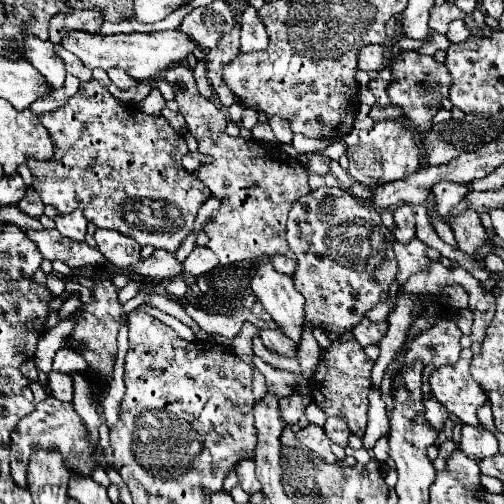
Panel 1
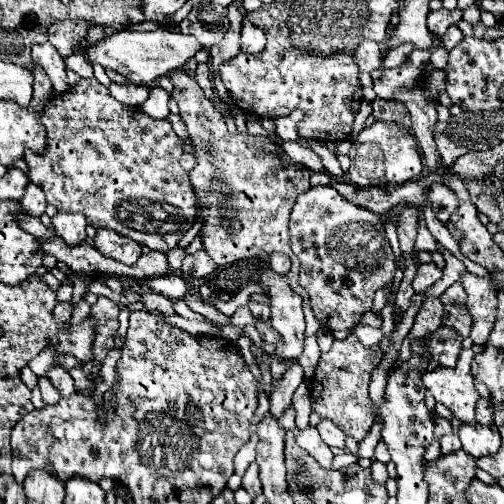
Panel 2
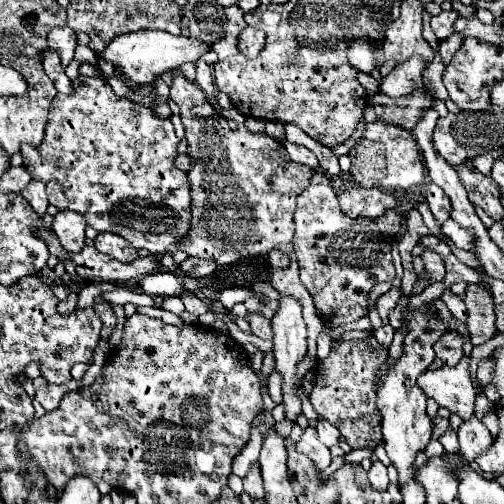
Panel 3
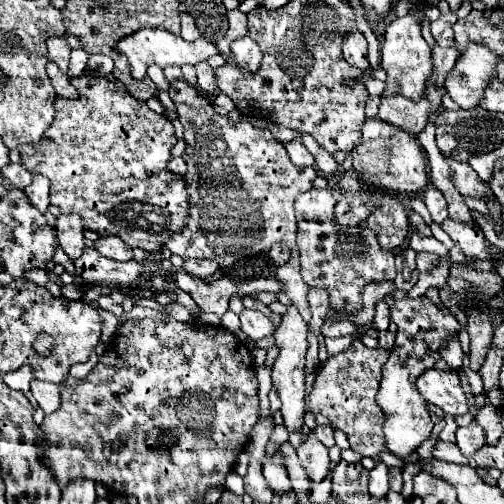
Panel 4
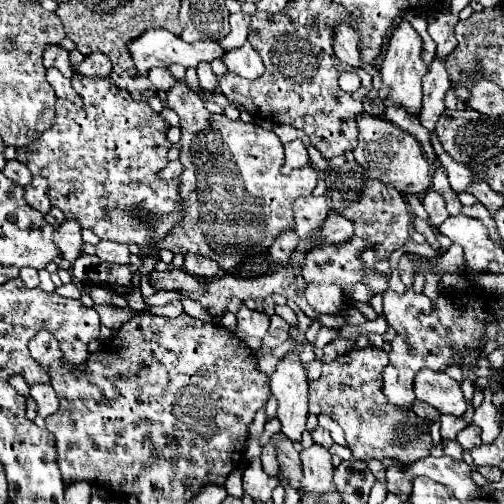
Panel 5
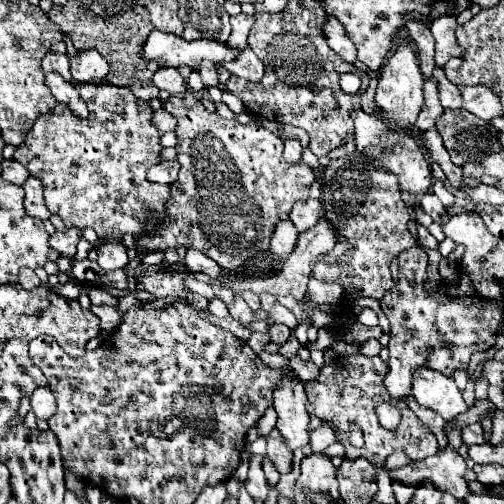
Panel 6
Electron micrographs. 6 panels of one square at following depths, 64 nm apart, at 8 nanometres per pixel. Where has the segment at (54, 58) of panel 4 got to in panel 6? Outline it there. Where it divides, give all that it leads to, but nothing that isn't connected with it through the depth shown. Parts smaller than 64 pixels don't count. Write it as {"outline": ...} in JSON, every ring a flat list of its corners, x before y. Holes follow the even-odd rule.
{"outline":[[48,52,44,56,44,60,42,60,42,70,44,70,44,74,56,72,64,80,72,80,72,76,70,76,70,64,68,64,68,56,66,54,52,54,52,52]]}

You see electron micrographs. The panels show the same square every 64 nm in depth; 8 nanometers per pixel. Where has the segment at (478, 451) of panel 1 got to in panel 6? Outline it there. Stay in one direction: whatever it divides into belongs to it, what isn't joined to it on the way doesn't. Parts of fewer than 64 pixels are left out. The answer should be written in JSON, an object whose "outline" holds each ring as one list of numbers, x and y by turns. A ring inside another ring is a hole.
{"outline":[[482,424,464,426,464,428,462,428,462,440,464,440,464,444,468,444,468,446,472,446,472,444,484,444,486,438,484,438,484,428,482,428]]}

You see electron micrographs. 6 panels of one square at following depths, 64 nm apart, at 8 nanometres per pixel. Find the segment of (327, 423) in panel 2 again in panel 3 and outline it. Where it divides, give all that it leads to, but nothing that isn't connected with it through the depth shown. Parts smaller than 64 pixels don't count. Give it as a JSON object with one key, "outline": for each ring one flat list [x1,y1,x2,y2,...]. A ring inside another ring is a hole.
{"outline":[[318,420,318,438,320,442,324,442,328,448,338,444,338,438,340,438,340,432,336,426,332,426,330,422,326,420]]}

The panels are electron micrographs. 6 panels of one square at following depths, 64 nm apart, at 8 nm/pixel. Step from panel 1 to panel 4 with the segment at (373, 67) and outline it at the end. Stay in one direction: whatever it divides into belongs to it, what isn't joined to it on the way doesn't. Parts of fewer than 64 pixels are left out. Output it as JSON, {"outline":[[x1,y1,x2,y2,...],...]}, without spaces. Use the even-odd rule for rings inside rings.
{"outline":[[352,28,352,32,348,32,348,36,344,36,340,50,342,50,342,58,350,66,354,66,354,68,358,68,362,72,368,72,368,68,370,68,368,42,356,28]]}

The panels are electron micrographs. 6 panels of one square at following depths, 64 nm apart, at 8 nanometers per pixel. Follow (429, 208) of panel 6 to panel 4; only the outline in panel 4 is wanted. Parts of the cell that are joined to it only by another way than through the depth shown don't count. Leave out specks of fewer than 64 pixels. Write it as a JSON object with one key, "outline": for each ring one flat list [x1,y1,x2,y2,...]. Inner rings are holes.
{"outline":[[430,186,430,188,424,192,424,204,426,204,426,208,428,208,428,212,432,214,432,220,434,220,436,224,442,224,442,222,448,218,446,200,444,200,444,196,442,196,440,190,436,190,436,188]]}

